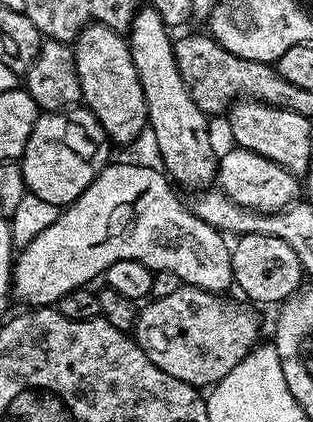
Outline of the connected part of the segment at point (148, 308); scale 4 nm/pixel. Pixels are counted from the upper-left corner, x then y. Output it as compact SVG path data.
M182 285L167 297L145 302L136 317L136 344L162 373L178 377L178 381L186 381L197 389L211 388L261 342L260 319L251 311L253 308L247 302L235 303L224 298L228 297Z

